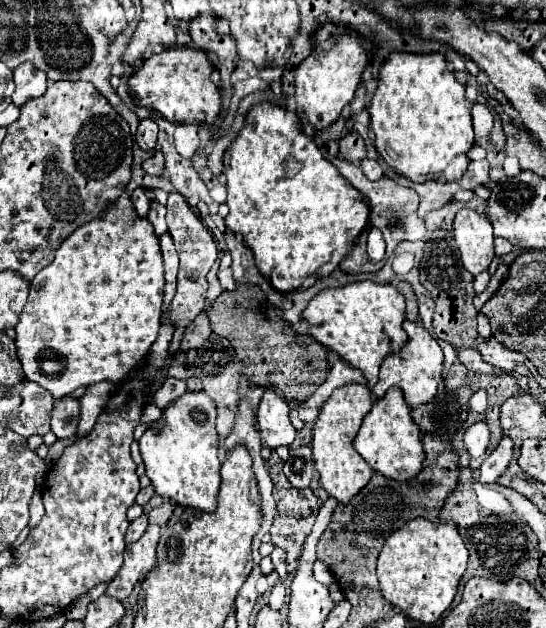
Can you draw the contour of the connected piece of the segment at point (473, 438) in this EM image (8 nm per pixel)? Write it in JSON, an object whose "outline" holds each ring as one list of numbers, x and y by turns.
{"outline":[[478,420,474,422,466,432,464,432,464,446,468,450,468,454,472,458,478,458,486,452,490,444,490,430,488,430,488,424,484,420]]}

